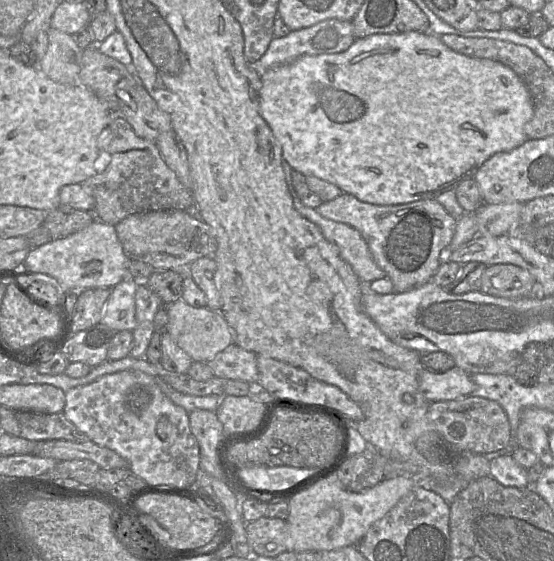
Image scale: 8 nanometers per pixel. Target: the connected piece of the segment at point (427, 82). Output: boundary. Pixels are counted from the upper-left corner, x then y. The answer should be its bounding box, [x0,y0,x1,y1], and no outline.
[260,31,534,205]

